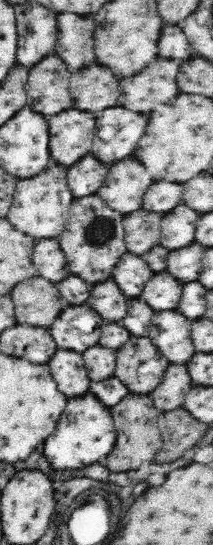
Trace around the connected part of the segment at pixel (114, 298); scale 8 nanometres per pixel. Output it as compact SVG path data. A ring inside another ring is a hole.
M114 282L94 285L88 304L108 322L124 318L128 310L128 298L120 292L120 288Z

